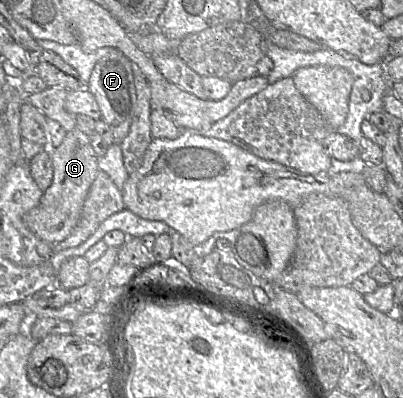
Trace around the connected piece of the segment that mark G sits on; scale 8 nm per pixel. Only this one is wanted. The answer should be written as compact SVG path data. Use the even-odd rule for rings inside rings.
M77 127L67 132L58 147L51 149L51 158L54 169L52 183L43 192L39 204L23 215L22 221L40 241L56 245L66 239L77 226L99 168L98 156L91 146L89 135Z

